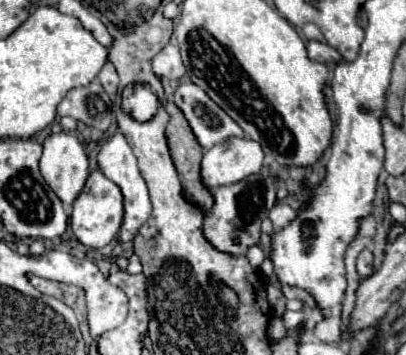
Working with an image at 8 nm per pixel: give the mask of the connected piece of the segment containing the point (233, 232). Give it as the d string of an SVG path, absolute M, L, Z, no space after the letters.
M257 173L233 185L223 185L213 189L215 205L211 211L205 213L205 229L203 229L207 241L211 241L211 245L219 251L225 251L231 255L245 255L247 247L259 243L259 233L261 233L259 225L277 203L275 183L277 183L277 177Z

